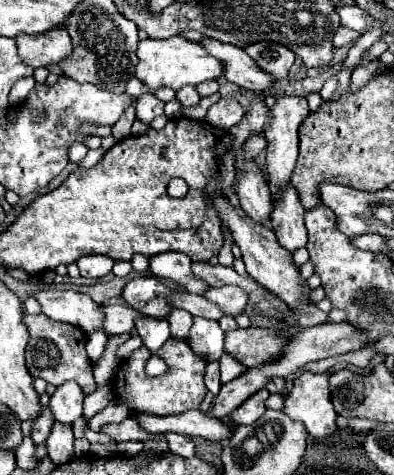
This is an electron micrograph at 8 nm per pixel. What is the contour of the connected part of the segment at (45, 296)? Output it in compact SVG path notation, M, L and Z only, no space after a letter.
M37 290L33 298L41 304L45 316L57 322L73 324L87 334L101 330L103 326L103 312L99 304L95 304L87 294L79 294L75 290Z

